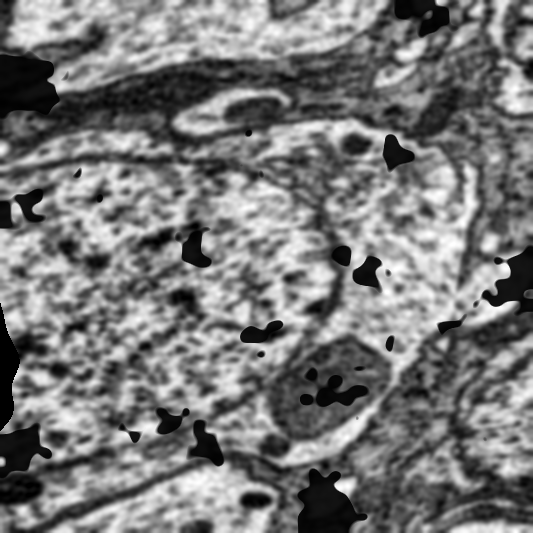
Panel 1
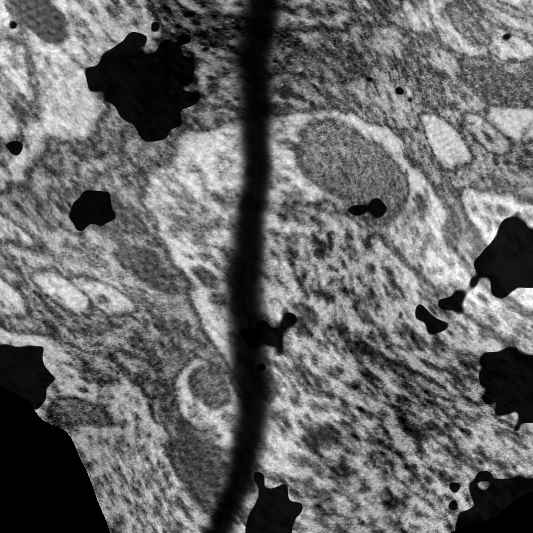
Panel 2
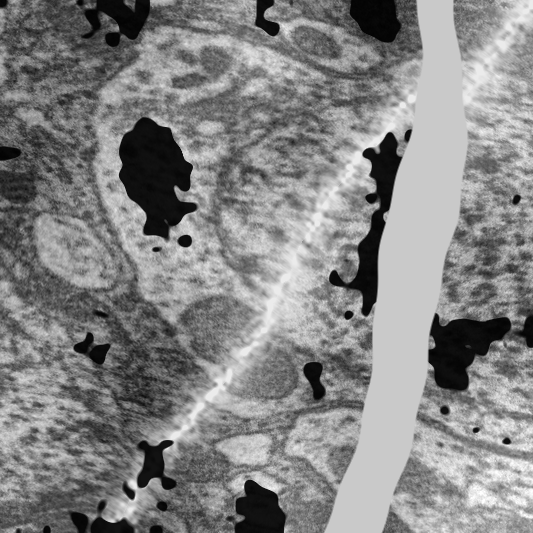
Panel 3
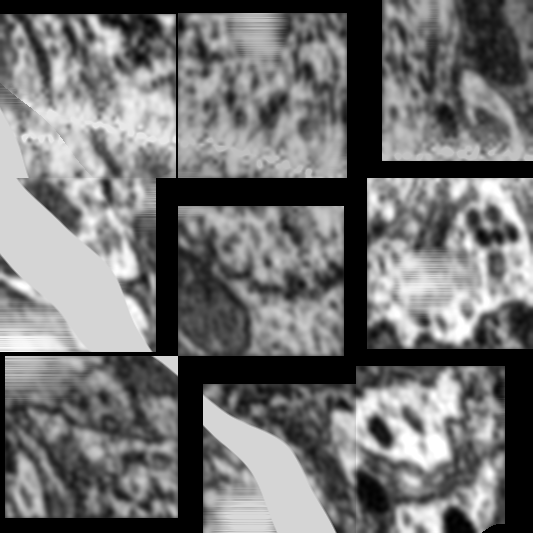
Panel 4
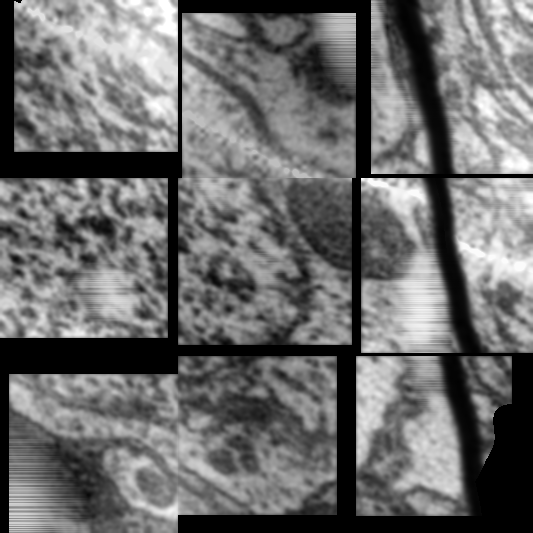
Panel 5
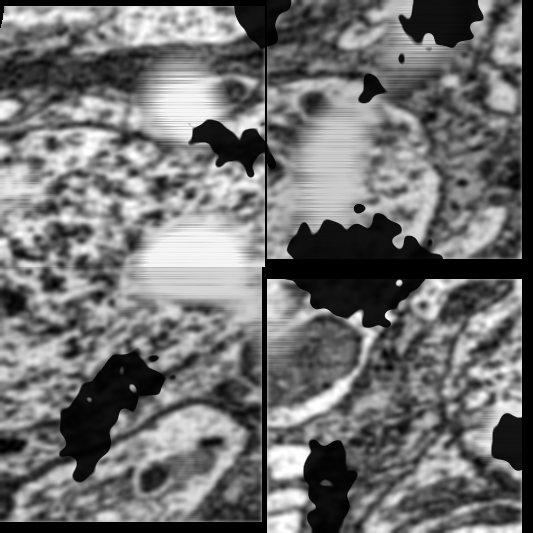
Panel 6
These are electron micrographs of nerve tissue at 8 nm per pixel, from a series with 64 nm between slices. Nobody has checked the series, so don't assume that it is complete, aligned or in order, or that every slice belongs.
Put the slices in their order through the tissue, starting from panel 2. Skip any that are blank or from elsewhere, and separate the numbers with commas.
2, 1, 6, 3, 5, 4

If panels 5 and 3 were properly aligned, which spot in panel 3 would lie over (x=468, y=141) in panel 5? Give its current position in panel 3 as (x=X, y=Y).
(x=179, y=506)

